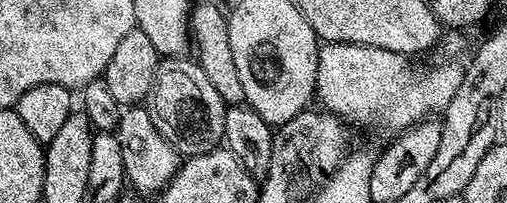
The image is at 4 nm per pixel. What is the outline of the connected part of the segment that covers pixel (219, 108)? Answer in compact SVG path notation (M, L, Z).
M164 56L157 61L152 93L148 95L146 105L154 120L154 128L158 128L182 156L205 154L223 143L226 103L210 84L200 63L191 57Z

